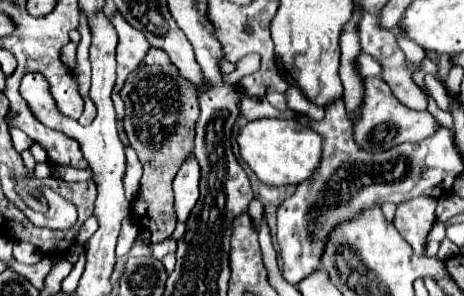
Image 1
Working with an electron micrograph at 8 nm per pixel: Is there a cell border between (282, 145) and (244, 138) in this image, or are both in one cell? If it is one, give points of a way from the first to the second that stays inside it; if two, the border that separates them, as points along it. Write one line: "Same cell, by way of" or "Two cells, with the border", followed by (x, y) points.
Same cell, by way of (263, 142)

